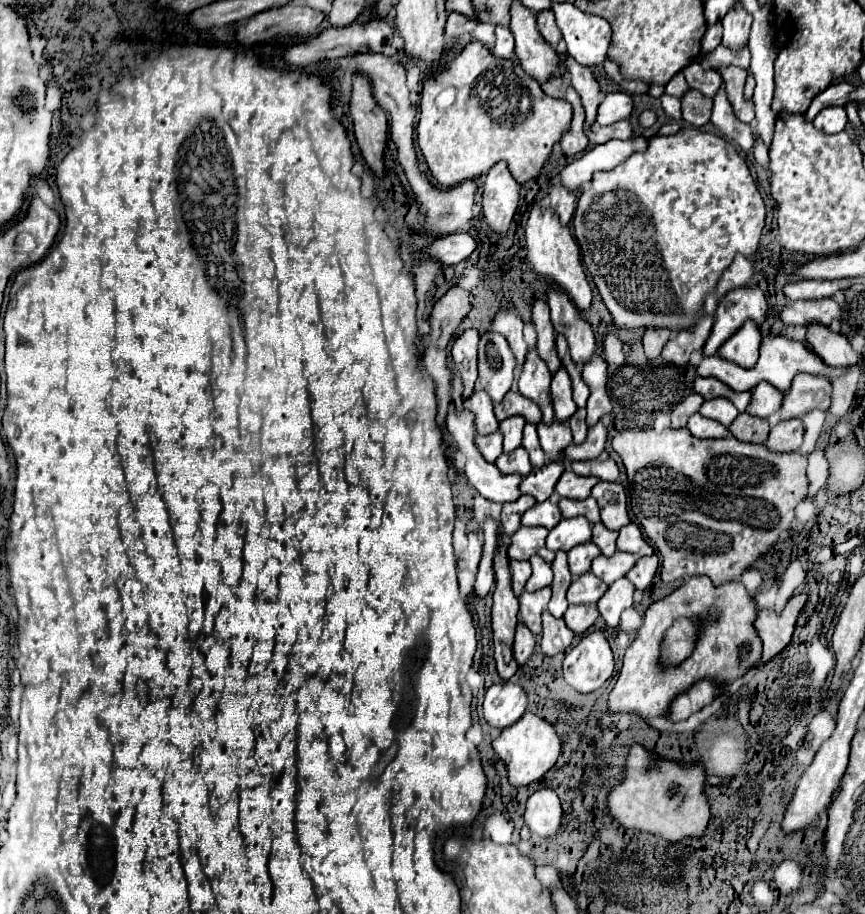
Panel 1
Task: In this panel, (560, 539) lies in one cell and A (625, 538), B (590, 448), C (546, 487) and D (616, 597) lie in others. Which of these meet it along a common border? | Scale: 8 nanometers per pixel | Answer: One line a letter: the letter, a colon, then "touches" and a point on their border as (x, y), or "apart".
A: apart
B: apart
C: apart
D: apart

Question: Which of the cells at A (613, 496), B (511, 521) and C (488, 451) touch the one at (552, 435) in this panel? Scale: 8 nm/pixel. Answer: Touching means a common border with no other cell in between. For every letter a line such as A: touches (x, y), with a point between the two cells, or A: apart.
A: apart
B: apart
C: apart

